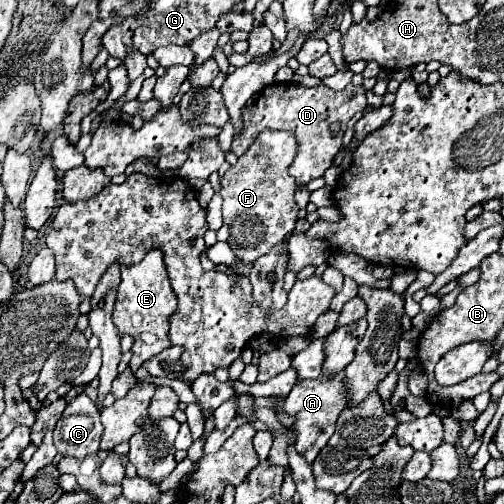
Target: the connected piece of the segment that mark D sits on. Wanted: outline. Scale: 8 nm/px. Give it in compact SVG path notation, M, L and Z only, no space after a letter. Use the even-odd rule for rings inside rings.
M273 83L273 85L265 87L265 91L255 99L253 105L243 109L245 129L243 129L243 135L233 139L231 151L235 155L243 155L263 129L291 131L291 133L295 133L295 139L297 139L297 155L295 155L293 163L289 165L287 173L291 177L295 177L297 185L305 185L307 181L321 177L331 167L331 159L341 149L341 137L343 137L347 121L357 111L363 111L365 107L367 107L367 101L365 101L363 87L347 85L343 91L333 91L325 85L301 87L301 85L293 85L293 83ZM333 123L341 125L341 131L335 135L331 135Z

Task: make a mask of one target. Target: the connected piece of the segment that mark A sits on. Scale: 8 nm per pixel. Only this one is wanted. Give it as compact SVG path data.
M305 379L297 383L287 399L283 401L283 413L293 417L295 423L289 427L295 433L295 449L309 463L317 457L317 453L327 445L329 437L335 431L335 421L343 411L343 391L339 391L339 379Z

